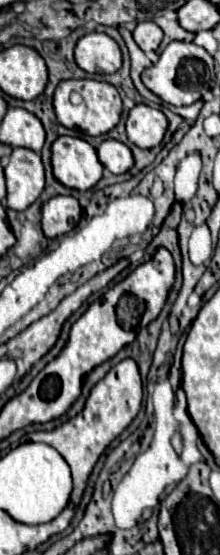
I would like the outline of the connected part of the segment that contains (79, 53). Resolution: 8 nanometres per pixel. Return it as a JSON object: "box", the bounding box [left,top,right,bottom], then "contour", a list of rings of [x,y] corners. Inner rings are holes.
{"box":[74,32,122,74],"contour":[[[100,32],[84,34],[74,48],[76,64],[90,74],[114,74],[122,66],[120,46]]]}

